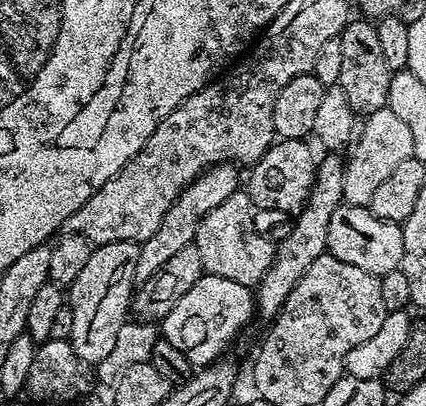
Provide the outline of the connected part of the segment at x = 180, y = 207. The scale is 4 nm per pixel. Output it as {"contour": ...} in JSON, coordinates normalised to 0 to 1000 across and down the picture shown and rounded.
{"contour":[[[540,401],[493,409],[418,483],[404,510],[394,510],[394,525],[385,530],[385,549],[376,549],[371,567],[357,576],[357,589],[329,601],[329,638],[319,648],[317,695],[345,692],[357,677],[376,670],[394,648],[394,638],[404,638],[404,628],[415,628],[418,621],[432,618],[432,608],[455,599],[455,581],[484,525],[516,510],[516,500],[526,500],[526,490],[535,490],[535,480],[545,480],[561,463],[563,436],[559,446],[559,426],[549,416],[556,414]]]}

